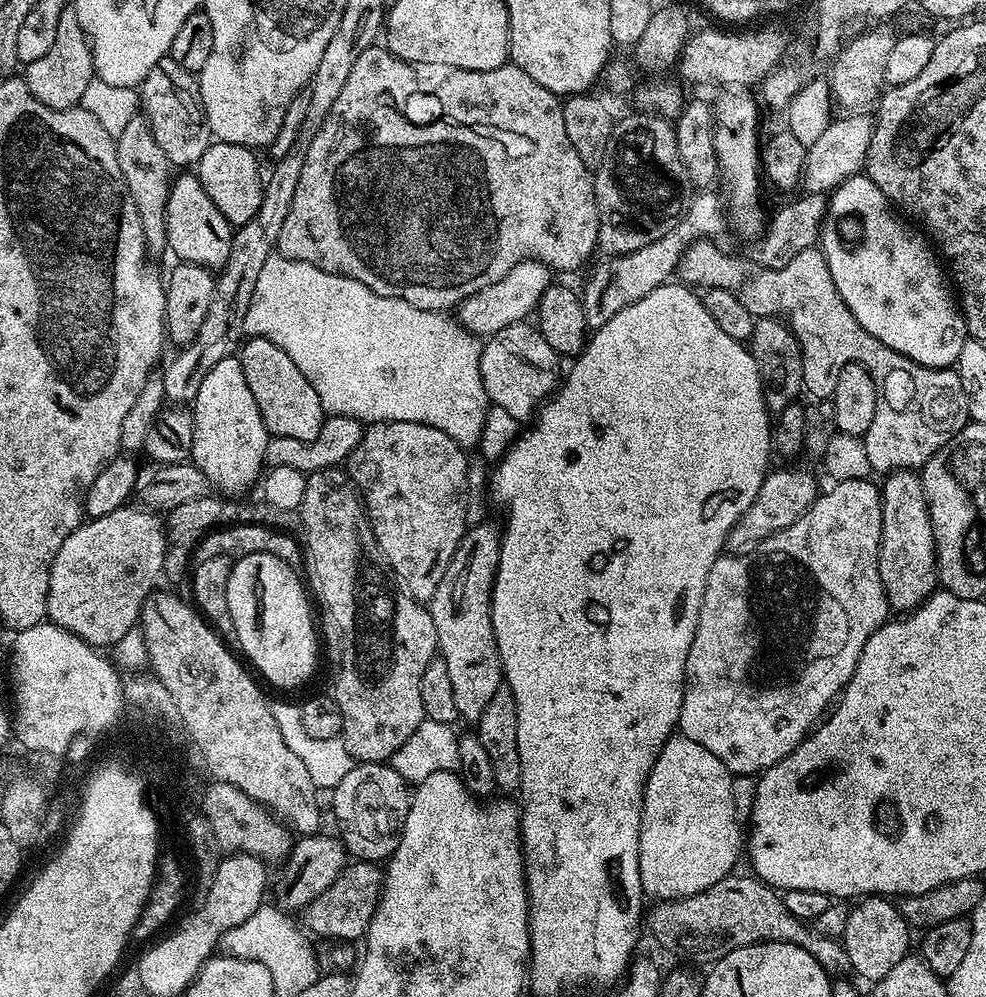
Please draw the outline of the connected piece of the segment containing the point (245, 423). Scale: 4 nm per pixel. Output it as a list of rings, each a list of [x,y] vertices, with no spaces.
[[[235,355],[222,358],[206,374],[190,411],[190,460],[198,470],[202,470],[202,474],[206,474],[209,485],[225,497],[236,496],[239,492],[246,491],[252,483],[253,487],[261,479],[266,468],[264,455],[270,433],[262,422],[258,402],[254,402],[254,394],[250,394],[250,386],[246,386],[246,374],[242,374],[242,366]]]

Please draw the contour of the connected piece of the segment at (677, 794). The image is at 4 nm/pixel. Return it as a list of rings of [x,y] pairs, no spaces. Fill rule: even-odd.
[[[674,734],[664,743],[644,788],[640,819],[639,872],[645,895],[676,900],[731,875],[742,852],[732,777],[722,760],[698,742]]]

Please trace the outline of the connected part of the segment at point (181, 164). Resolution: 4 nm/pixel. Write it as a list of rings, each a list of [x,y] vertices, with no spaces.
[[[171,55],[163,56],[146,74],[138,86],[139,107],[148,124],[154,130],[154,142],[162,146],[169,165],[184,170],[199,165],[202,154],[206,154],[210,143],[208,123],[204,121],[204,109],[200,107],[198,80],[193,73],[182,70]]]

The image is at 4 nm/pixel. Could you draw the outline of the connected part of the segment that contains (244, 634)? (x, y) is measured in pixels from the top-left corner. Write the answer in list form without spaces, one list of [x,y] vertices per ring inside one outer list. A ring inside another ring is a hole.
[[[274,554],[241,556],[232,565],[226,599],[237,630],[239,651],[248,655],[247,663],[257,673],[260,671],[280,688],[296,688],[311,678],[316,668],[318,628],[305,581],[297,569],[286,566]]]

